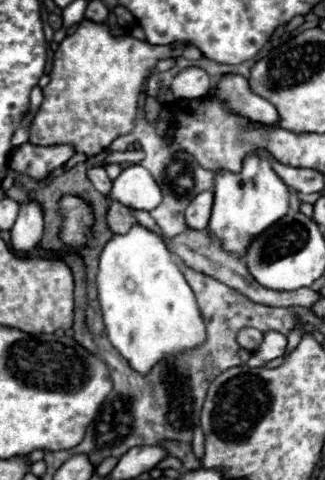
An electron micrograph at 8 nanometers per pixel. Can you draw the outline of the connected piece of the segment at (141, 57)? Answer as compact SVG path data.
M82 19L80 25L78 25L78 29L76 29L72 35L66 35L64 41L62 41L60 47L58 47L56 61L54 61L54 71L52 71L52 81L44 87L44 101L42 101L42 105L40 105L40 109L38 109L36 117L34 117L34 121L32 121L32 125L30 125L30 143L32 143L32 145L44 145L44 147L46 147L46 145L58 145L58 143L70 143L70 145L76 147L78 153L98 155L98 153L104 151L116 137L126 135L126 133L132 131L132 121L134 121L134 115L136 115L136 109L138 109L138 95L140 95L140 91L142 91L144 79L152 73L152 69L156 67L156 63L158 63L160 59L180 57L184 49L186 49L186 43L170 43L168 47L164 47L164 45L152 45L152 43L148 43L148 41L140 41L140 39L132 37L130 31L124 31L124 35L112 35L108 21L104 21L104 23L92 23L90 19Z

